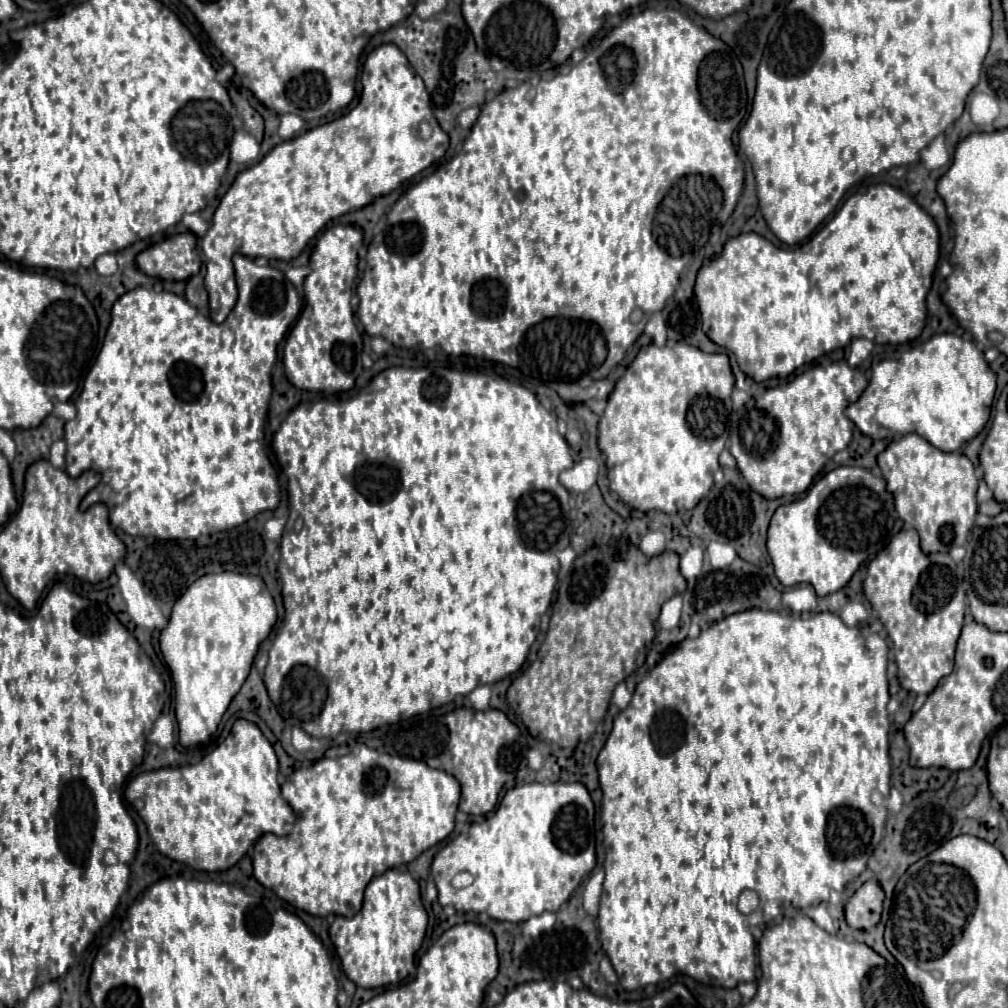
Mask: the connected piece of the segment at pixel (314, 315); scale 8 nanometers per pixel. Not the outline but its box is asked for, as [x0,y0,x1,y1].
[283,224,363,394]

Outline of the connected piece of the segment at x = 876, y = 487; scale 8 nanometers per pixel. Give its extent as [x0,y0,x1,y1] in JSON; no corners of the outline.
[767,466,897,596]

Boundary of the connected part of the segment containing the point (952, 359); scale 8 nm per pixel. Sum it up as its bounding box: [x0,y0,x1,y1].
[845,334,997,452]

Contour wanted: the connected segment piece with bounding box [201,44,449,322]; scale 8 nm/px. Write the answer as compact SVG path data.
M383 44L373 50L363 64L361 76L363 92L359 104L349 114L317 126L293 140L277 144L259 164L239 172L229 192L221 198L211 228L201 240L207 266L205 284L209 290L209 316L213 322L225 322L237 302L237 284L231 262L233 254L239 252L249 258L263 256L275 260L297 258L309 240L331 220L359 210L379 196L391 194L403 182L437 162L449 148L449 136L441 130L433 116L429 94L421 76L411 68L409 60L395 44Z

